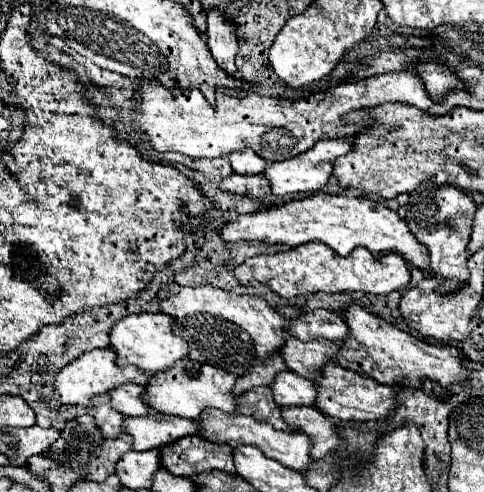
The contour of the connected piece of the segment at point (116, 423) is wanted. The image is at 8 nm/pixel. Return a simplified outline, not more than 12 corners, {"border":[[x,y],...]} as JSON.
{"border":[[97,395],[87,409],[107,439],[125,433],[125,415],[111,407],[109,395]]}

